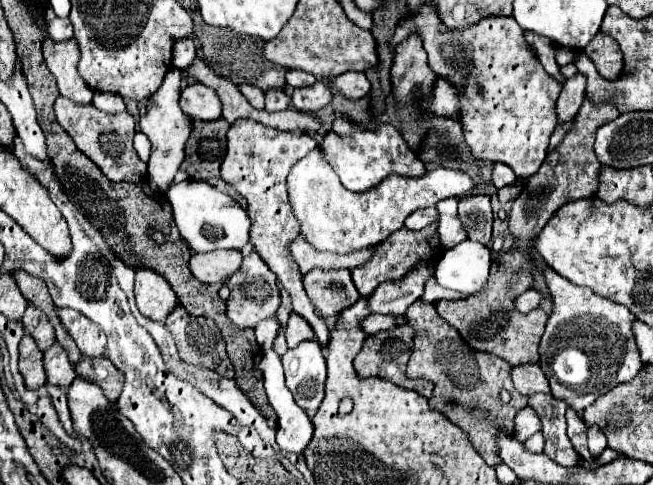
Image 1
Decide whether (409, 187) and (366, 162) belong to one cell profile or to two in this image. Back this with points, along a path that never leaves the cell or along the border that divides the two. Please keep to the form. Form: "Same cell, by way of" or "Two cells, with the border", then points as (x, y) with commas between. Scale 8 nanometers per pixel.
Two cells, with the border (362, 192), (367, 192), (379, 186), (380, 182), (394, 174), (407, 176), (408, 178), (419, 178), (424, 176), (427, 171)

